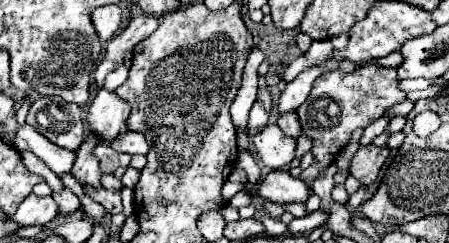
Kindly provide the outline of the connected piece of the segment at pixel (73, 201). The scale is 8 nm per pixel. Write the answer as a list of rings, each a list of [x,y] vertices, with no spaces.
[[[63,189],[63,193],[53,193],[53,199],[59,205],[59,215],[73,215],[81,207],[79,197],[71,189]]]

